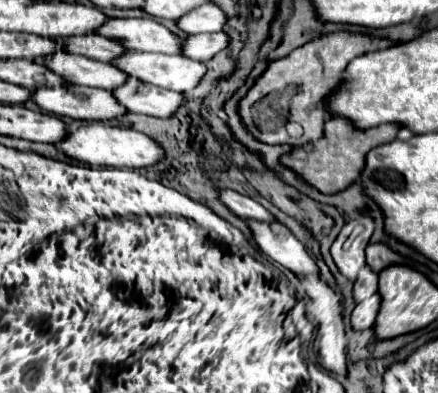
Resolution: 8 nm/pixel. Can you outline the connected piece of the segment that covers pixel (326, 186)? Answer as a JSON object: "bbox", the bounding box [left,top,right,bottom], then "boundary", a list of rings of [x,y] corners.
{"bbox":[279,118,399,194],"boundary":[[[327,118],[323,128],[323,138],[317,142],[309,142],[309,146],[293,148],[289,154],[283,154],[279,162],[293,170],[301,180],[305,180],[309,186],[319,190],[321,194],[335,194],[339,190],[345,190],[349,184],[359,178],[359,170],[363,168],[363,158],[367,150],[391,142],[399,132],[397,124],[381,124],[371,130],[355,130],[345,118]]]}

